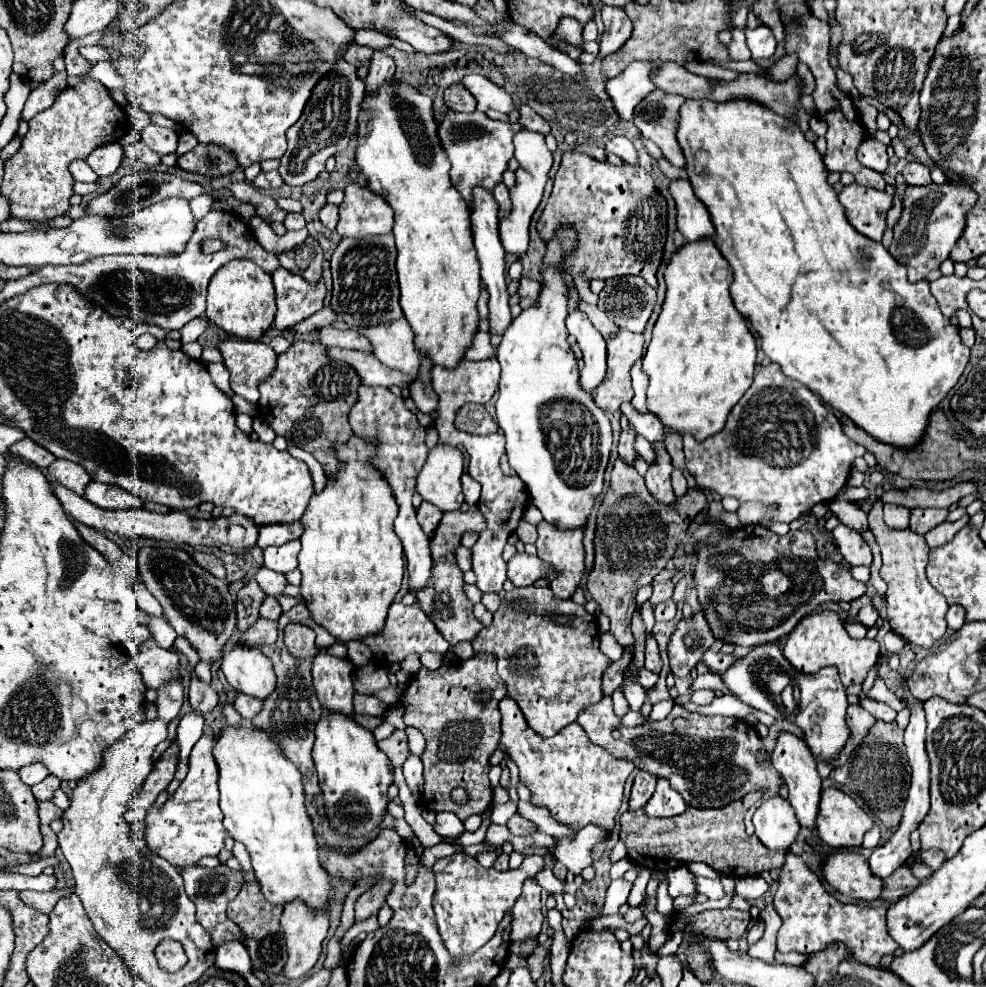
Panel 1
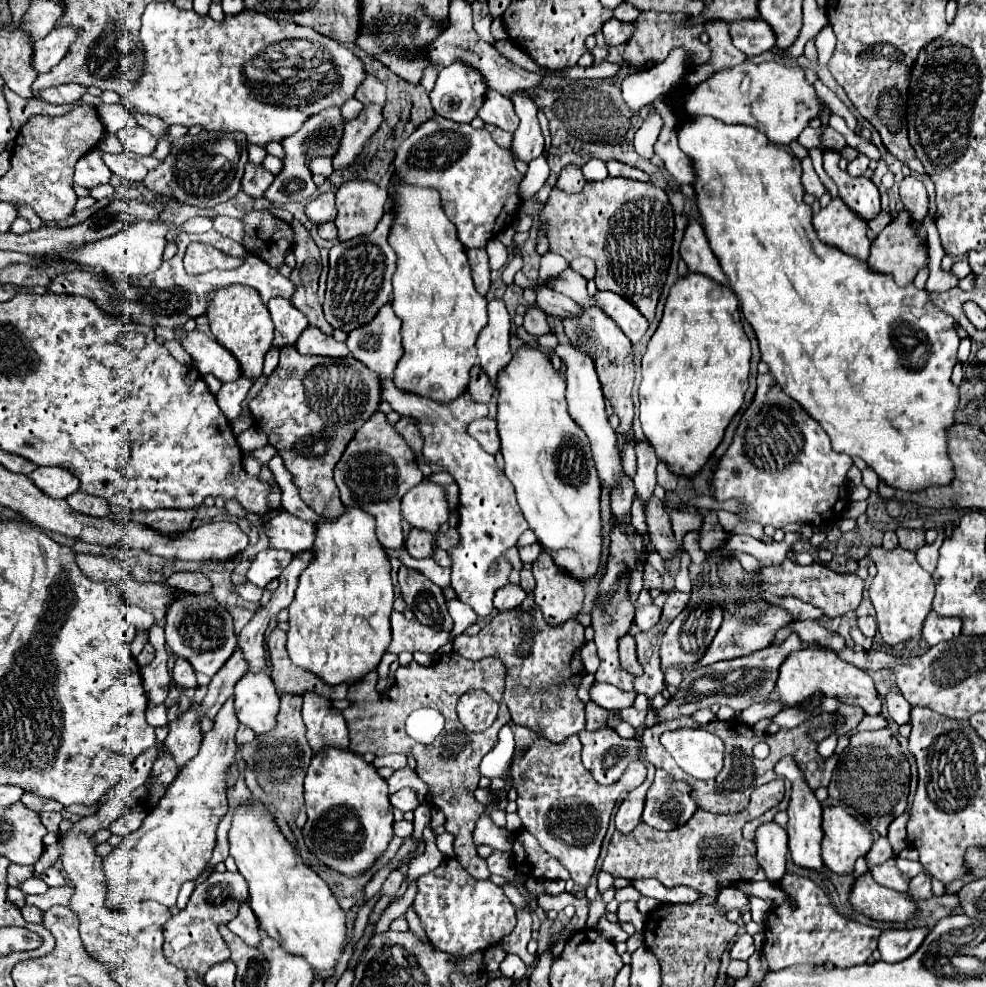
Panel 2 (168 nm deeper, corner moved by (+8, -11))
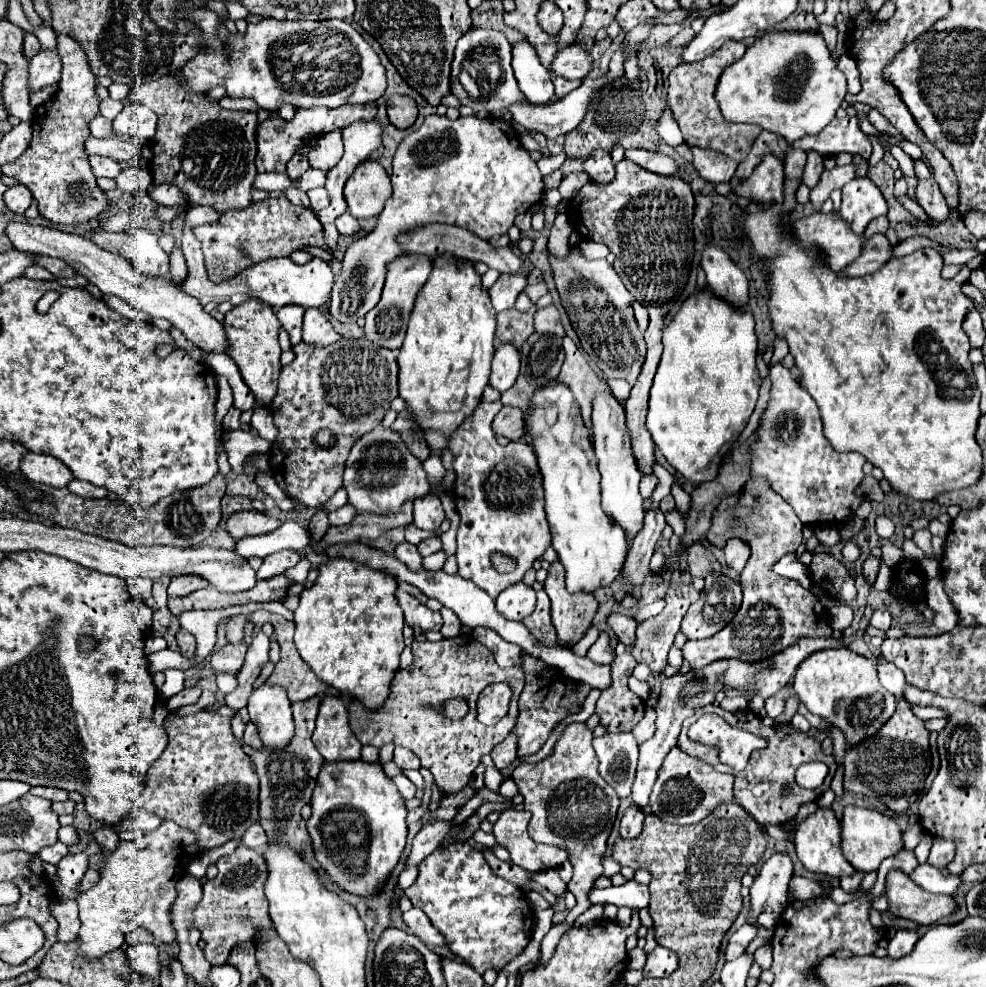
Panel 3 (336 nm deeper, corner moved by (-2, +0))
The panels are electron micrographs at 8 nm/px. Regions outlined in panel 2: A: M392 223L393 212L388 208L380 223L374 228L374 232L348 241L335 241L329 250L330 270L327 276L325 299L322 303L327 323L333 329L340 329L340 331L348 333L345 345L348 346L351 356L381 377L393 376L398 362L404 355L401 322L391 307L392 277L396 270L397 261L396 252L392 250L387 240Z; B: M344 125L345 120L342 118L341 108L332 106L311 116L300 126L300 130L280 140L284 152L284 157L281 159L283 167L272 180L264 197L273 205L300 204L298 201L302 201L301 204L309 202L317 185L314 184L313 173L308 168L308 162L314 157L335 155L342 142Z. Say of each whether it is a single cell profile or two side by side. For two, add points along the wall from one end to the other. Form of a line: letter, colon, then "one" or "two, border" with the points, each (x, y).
A: two, border (390, 304), (387, 303), (368, 322), (354, 328), (348, 334)
B: one

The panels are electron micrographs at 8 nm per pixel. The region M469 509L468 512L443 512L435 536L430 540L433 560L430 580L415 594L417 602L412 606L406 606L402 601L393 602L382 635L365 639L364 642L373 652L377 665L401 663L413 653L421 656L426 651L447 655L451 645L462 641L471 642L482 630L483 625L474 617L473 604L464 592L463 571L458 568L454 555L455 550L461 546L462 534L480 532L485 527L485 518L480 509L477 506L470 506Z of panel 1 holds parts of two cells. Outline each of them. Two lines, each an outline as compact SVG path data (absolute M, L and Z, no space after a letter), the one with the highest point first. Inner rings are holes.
M470 506L469 509L468 512L460 510L443 512L435 536L430 540L433 560L430 580L415 594L416 603L420 605L422 611L430 617L444 639L451 645L462 641L471 642L483 627L481 621L474 617L473 604L464 592L463 571L458 568L454 555L455 550L461 546L462 534L480 532L485 527L485 518L480 509L477 506Z
M402 601L393 602L390 605L385 622L385 631L382 632L382 635L365 639L364 642L373 652L374 662L383 666L394 662L401 663L413 653L421 656L426 651L432 651L447 655L451 646L444 639L439 628L430 620L430 617L422 611L420 605L414 603L412 606L406 606Z

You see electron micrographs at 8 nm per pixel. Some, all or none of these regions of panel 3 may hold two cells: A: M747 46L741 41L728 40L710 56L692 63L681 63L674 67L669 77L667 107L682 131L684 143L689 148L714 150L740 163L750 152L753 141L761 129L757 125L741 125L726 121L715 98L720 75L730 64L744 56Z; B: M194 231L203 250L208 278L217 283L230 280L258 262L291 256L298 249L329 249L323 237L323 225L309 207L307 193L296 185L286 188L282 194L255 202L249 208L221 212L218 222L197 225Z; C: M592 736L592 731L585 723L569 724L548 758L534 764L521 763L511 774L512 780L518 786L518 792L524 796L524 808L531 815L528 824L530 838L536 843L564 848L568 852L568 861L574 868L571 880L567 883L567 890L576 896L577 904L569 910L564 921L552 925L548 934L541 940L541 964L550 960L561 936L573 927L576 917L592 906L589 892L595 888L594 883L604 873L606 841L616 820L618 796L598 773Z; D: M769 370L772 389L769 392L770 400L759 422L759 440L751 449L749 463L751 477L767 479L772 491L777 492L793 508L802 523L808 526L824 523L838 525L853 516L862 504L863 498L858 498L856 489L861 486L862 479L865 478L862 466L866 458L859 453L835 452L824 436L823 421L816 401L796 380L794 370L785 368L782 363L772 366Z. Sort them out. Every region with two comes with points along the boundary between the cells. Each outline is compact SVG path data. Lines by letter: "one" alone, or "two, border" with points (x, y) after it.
A: one
B: two, border (282, 193), (293, 203), (308, 207)
C: one
D: one

